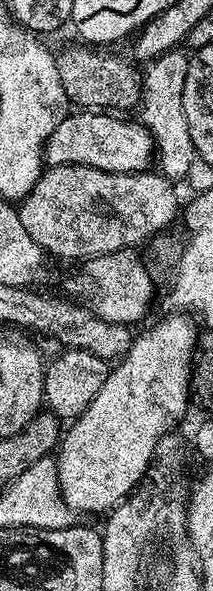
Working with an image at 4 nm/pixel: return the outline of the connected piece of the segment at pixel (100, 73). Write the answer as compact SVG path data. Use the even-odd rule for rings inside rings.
M89 46L65 48L56 53L59 78L70 105L81 110L136 109L141 103L143 76L136 72L134 61L121 56L112 56L109 50L94 50Z

